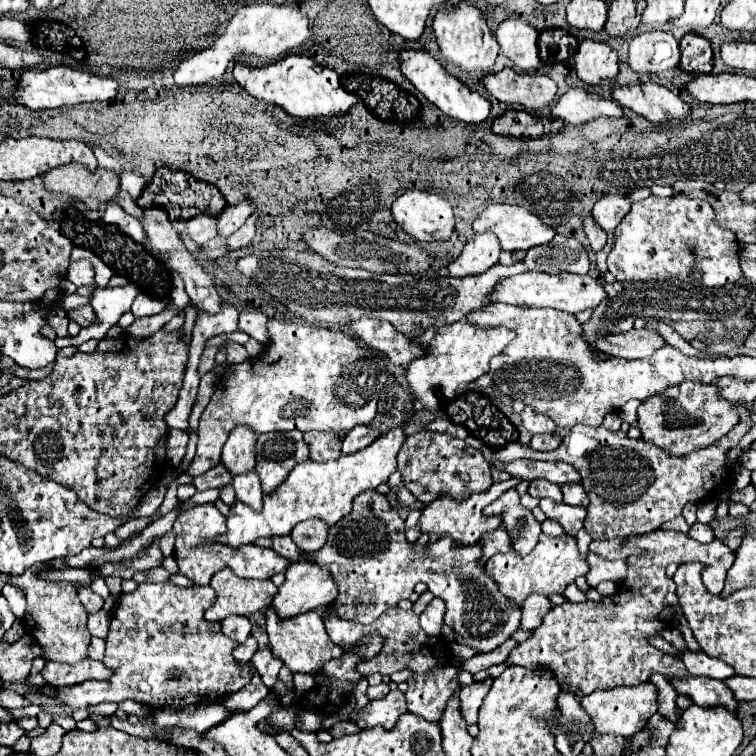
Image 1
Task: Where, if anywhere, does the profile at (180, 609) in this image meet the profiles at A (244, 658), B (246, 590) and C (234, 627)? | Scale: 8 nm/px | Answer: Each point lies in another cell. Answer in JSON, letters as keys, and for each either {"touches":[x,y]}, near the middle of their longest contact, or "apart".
{"A":{"touches":[234,658]},"B":{"touches":[210,606]},"C":{"touches":[226,634]}}

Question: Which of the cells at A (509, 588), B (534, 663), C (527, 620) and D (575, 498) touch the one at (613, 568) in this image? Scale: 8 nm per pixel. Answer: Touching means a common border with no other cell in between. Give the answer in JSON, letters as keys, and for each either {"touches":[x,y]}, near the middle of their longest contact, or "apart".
{"A":{"touches":[588,566]},"B":{"touches":[625,573]},"C":"apart","D":"apart"}

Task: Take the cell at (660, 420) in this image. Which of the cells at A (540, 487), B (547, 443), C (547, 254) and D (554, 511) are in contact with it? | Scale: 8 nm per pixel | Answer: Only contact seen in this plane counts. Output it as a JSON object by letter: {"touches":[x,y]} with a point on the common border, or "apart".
{"A":"apart","B":"apart","C":"apart","D":"apart"}

